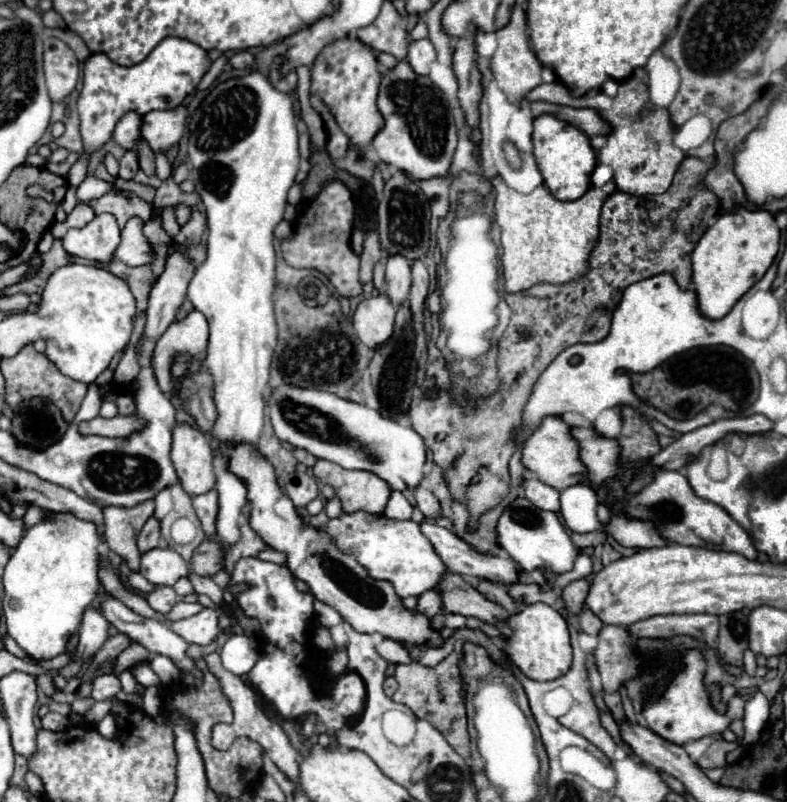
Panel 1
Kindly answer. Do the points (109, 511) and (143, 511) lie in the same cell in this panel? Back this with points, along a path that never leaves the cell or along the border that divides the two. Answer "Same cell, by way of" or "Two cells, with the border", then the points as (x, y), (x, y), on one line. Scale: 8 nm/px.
Same cell, by way of (126, 517)

